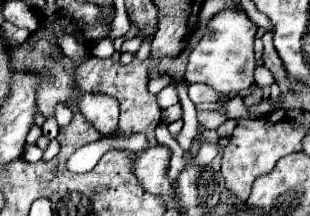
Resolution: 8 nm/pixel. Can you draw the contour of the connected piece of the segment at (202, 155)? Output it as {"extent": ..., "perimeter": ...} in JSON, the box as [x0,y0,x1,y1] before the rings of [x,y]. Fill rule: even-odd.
{"extent":[193,143,218,167],"perimeter":[[[204,143],[197,153],[193,164],[201,167],[207,166],[218,154],[218,148],[215,144]]]}

